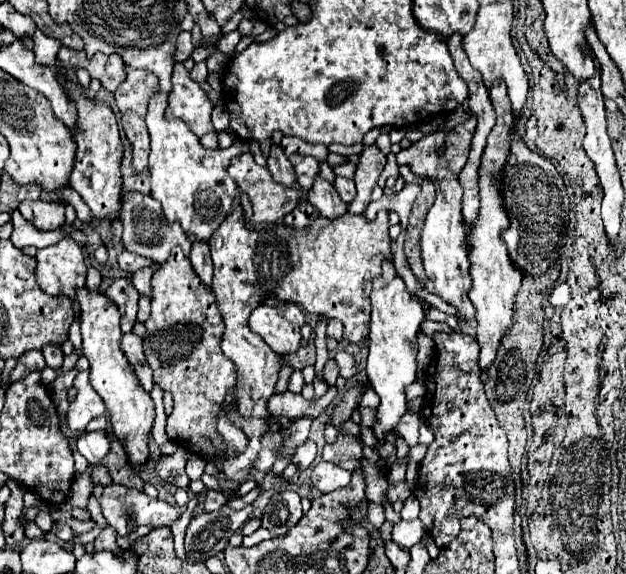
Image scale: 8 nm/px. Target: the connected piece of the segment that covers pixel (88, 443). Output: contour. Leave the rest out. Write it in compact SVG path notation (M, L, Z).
M84 431L78 437L78 453L86 457L88 463L98 463L110 451L110 439L106 431Z

